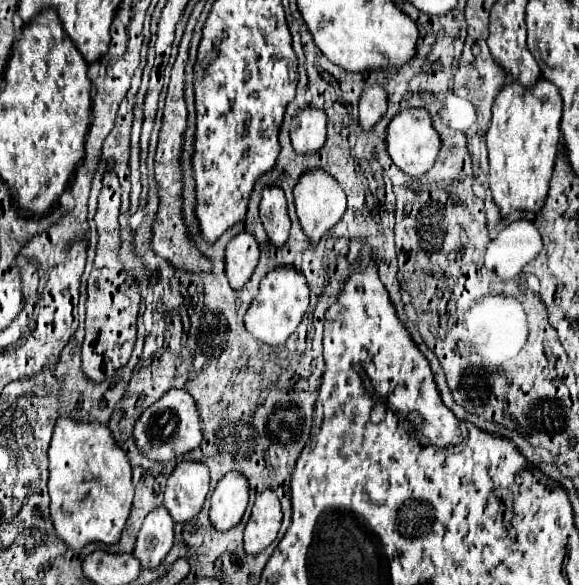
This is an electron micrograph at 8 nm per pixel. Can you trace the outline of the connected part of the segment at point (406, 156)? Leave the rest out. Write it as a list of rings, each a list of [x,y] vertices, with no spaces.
[[[406,109],[400,111],[392,123],[388,125],[388,135],[386,135],[386,143],[388,143],[388,153],[392,157],[392,161],[406,173],[412,177],[424,175],[426,171],[432,169],[432,165],[438,159],[438,153],[442,149],[442,141],[436,133],[436,129],[432,127],[432,119],[430,113],[426,109]]]

